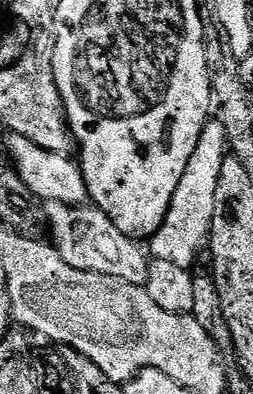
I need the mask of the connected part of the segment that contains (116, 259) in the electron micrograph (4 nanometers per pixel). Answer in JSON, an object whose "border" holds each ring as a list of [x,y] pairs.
{"border":[[[60,201],[43,205],[51,243],[68,267],[84,271],[93,277],[119,279],[122,272],[122,250],[125,237],[105,213],[90,206],[70,206]]]}

